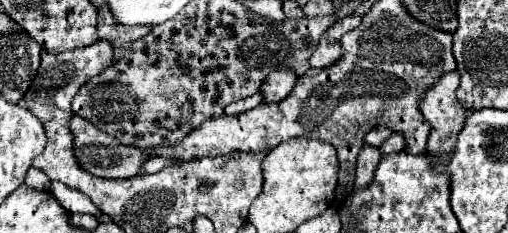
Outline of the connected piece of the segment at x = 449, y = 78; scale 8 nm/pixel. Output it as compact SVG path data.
M457 70L443 74L441 80L433 82L419 100L419 110L431 126L427 140L427 154L451 154L457 144L457 134L465 126L467 112L457 102L455 90L459 86Z

